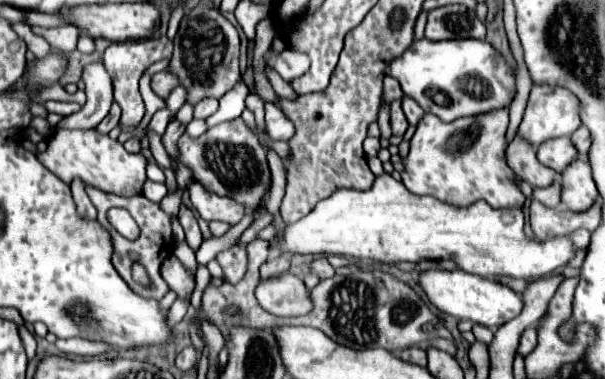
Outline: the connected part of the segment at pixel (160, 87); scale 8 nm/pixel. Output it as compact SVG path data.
M158 72L152 76L152 90L160 98L166 98L174 86L176 86L176 76L172 76L170 72Z

